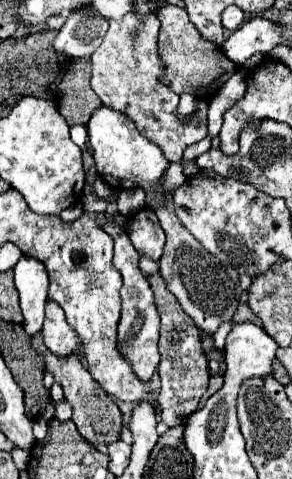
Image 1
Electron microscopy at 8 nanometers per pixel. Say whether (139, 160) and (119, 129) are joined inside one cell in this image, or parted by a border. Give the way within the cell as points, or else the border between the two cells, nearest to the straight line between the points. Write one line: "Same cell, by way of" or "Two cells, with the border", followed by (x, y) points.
Same cell, by way of (124, 140)

